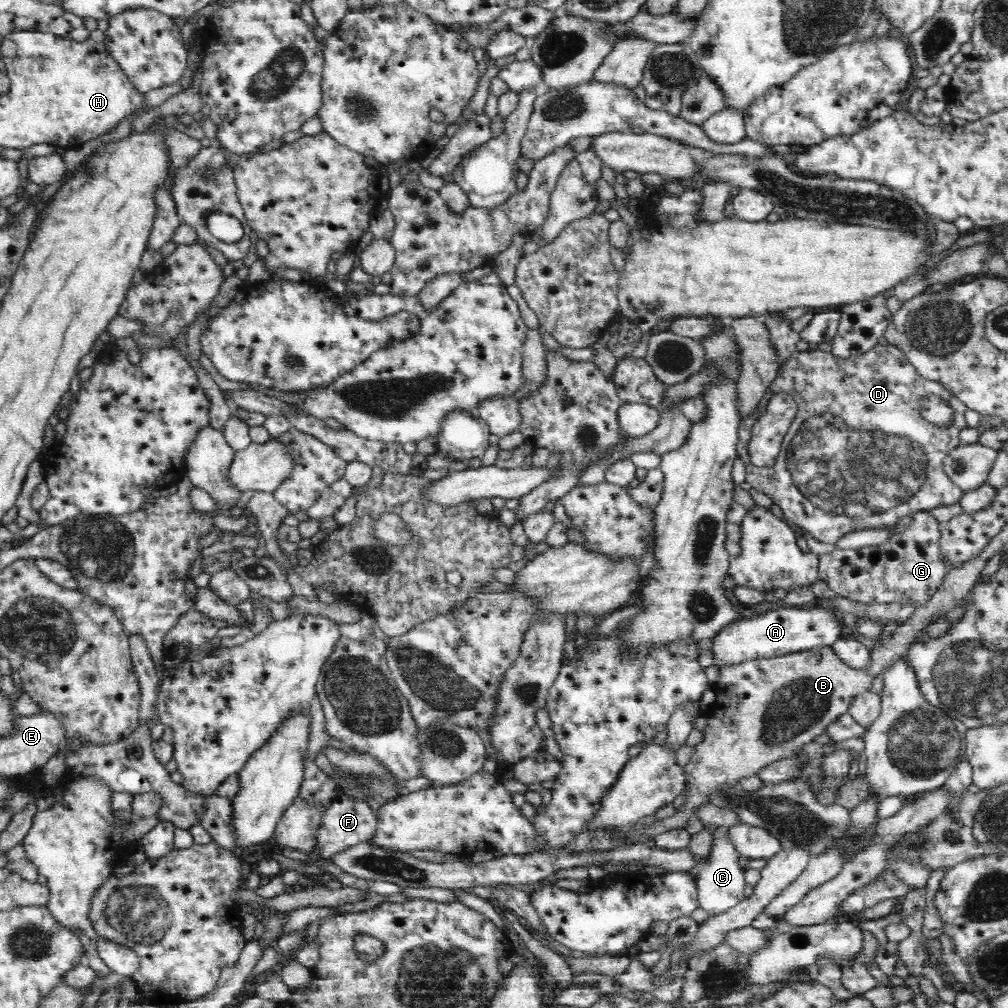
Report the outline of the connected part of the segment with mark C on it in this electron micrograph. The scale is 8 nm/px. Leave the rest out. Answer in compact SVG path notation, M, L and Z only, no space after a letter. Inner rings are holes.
M726 826L712 829L712 848L710 848L708 860L697 870L696 883L698 883L700 906L712 914L720 914L748 898L744 896L745 888L748 888L744 878L746 868L740 864L741 855L731 842L729 831L730 827ZM726 898L742 898L742 900L726 900Z

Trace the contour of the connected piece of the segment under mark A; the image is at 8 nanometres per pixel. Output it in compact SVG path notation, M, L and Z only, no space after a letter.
M772 608L772 612L768 610L760 611L756 617L752 617L752 620L736 620L724 626L722 630L714 637L711 638L710 652L713 656L713 665L716 668L722 668L722 666L734 666L735 663L748 662L750 659L756 658L774 658L776 656L782 656L790 654L790 652L798 652L799 650L810 650L817 646L833 646L833 644L844 635L845 632L840 630L838 622L834 620L835 616L832 616L835 612L828 612L822 610L822 608L814 608L814 610L790 610L790 608Z

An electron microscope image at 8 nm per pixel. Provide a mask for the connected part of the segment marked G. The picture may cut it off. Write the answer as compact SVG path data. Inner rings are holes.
M928 511L903 516L893 525L887 541L848 550L835 548L819 556L819 577L841 597L863 603L911 604L915 609L924 607L950 570L942 556L939 525L938 519Z

